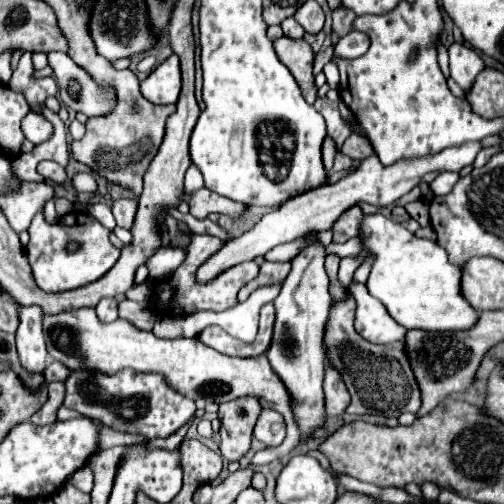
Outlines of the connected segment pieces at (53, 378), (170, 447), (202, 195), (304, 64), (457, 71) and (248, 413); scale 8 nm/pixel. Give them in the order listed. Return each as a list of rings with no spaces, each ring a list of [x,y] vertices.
[[[52,362],[52,364],[48,364],[46,368],[44,368],[44,378],[46,378],[46,382],[64,382],[66,378],[68,378],[68,374],[70,374],[70,370],[68,368],[64,368],[64,364],[60,364],[60,362]]]
[[[192,416],[192,420],[188,420],[188,424],[184,424],[184,428],[180,428],[180,432],[176,432],[176,436],[168,436],[164,440],[150,440],[148,442],[148,450],[162,448],[162,450],[174,452],[176,448],[180,448],[180,444],[182,444],[182,440],[184,440],[184,436],[186,436],[186,432],[188,432],[188,428],[190,428],[192,422],[194,422],[194,416]]]
[[[200,188],[192,194],[186,194],[182,192],[182,202],[186,202],[190,206],[190,214],[196,216],[196,218],[206,218],[208,214],[212,212],[218,212],[218,214],[228,214],[228,216],[242,216],[246,206],[240,204],[240,202],[234,202],[234,200],[228,200],[224,196],[218,196],[216,192],[208,190],[208,188]]]
[[[282,36],[282,38],[274,40],[274,48],[276,48],[278,58],[286,64],[286,68],[296,78],[304,100],[308,104],[314,104],[318,88],[314,84],[314,74],[312,74],[314,52],[312,52],[310,44],[306,40],[292,40],[292,38]]]
[[[454,42],[448,48],[448,56],[450,56],[450,78],[454,78],[454,82],[462,88],[470,88],[478,72],[484,68],[482,58],[476,54],[474,48],[468,48],[458,42]]]
[[[242,396],[220,404],[220,452],[226,460],[238,462],[248,450],[252,440],[252,430],[262,406],[254,396]]]

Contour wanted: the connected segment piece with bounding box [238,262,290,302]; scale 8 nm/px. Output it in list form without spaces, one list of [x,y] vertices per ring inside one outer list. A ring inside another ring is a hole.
[[[266,262],[260,266],[260,272],[254,280],[250,280],[244,288],[240,288],[238,292],[238,302],[244,302],[256,288],[260,286],[268,286],[268,284],[276,284],[282,282],[290,272],[290,264],[282,264],[282,262]]]

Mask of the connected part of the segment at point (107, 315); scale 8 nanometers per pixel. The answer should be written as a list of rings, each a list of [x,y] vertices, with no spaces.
[[[104,298],[98,302],[96,306],[96,312],[98,312],[98,318],[102,322],[112,322],[118,318],[118,302],[116,298]]]

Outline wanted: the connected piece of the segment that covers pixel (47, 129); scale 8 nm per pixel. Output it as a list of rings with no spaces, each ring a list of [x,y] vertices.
[[[28,112],[26,118],[22,120],[22,132],[30,142],[42,144],[52,136],[52,124],[42,114]]]

